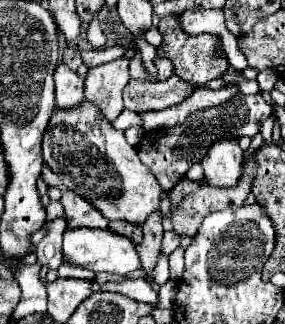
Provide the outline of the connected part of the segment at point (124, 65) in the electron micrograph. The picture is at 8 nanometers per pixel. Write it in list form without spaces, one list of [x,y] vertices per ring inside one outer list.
[[[119,57],[111,63],[91,67],[87,73],[83,99],[99,107],[103,117],[109,121],[115,121],[119,113],[125,109],[121,93],[123,93],[123,87],[131,81],[129,63],[131,59]]]

